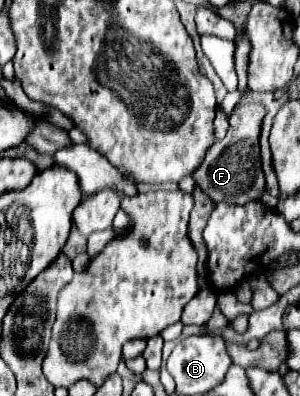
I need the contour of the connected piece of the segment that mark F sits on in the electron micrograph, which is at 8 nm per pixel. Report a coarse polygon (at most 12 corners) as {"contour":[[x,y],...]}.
{"contour":[[238,104],[194,182],[214,202],[264,192],[260,124],[266,108]]}

